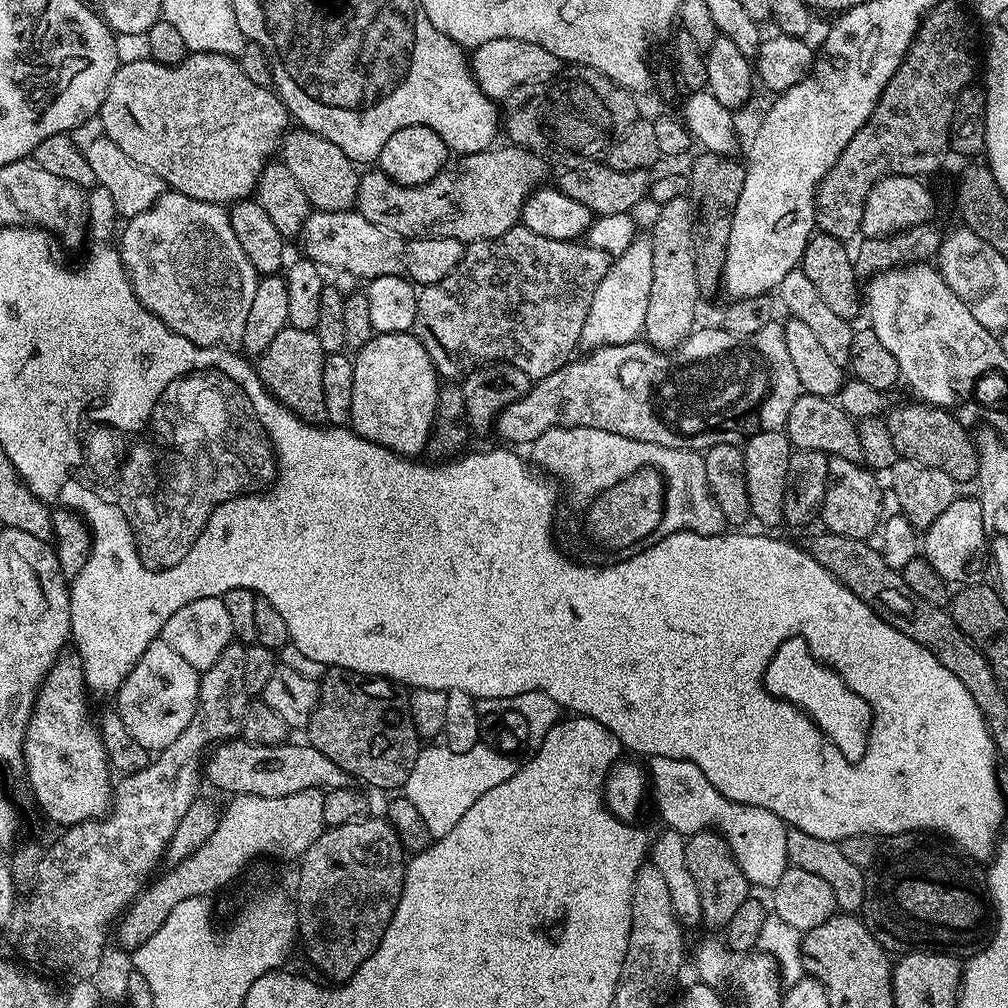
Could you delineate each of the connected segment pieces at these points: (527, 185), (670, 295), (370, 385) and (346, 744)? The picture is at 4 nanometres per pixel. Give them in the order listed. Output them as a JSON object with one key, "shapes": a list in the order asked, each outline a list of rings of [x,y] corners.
{"shapes":[[[[493,146],[487,152],[469,152],[457,155],[455,158],[449,159],[443,170],[422,186],[402,186],[391,180],[385,172],[365,171],[358,182],[355,211],[360,212],[362,218],[374,222],[374,226],[382,226],[401,238],[437,236],[465,242],[498,238],[509,232],[511,228],[517,227],[524,204],[543,181],[540,179],[544,176],[544,164],[546,164],[545,157],[536,156],[525,148],[500,147]]],[[[681,194],[659,205],[650,239],[654,258],[654,282],[650,282],[650,298],[646,306],[643,335],[647,343],[661,350],[675,350],[694,330],[696,303],[702,300],[698,278],[694,274],[694,238],[696,205],[692,197]]],[[[411,332],[376,334],[370,342],[366,342],[366,346],[362,346],[355,353],[352,365],[354,366],[354,402],[350,421],[352,431],[370,442],[381,444],[383,448],[389,448],[391,452],[397,452],[399,456],[419,457],[421,455],[419,452],[423,453],[428,446],[441,386],[430,354],[426,354],[422,342],[418,342],[418,338]]],[[[329,667],[318,681],[320,693],[314,706],[314,714],[306,729],[307,743],[314,750],[320,750],[334,762],[334,766],[342,766],[346,774],[361,785],[372,788],[396,788],[408,781],[410,770],[414,770],[414,762],[422,747],[422,737],[416,732],[414,718],[410,714],[408,696],[393,681],[364,676],[349,668]]]]}

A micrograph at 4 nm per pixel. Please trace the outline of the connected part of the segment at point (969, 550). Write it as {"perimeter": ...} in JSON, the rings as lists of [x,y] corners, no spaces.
{"perimeter":[[[957,495],[956,500],[946,506],[941,517],[936,518],[923,533],[922,555],[949,585],[967,586],[985,579],[990,568],[988,535],[982,522],[982,506],[975,495]]]}

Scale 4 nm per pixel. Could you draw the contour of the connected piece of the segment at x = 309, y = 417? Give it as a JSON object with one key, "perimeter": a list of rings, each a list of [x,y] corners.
{"perimeter":[[[289,326],[278,333],[274,342],[270,342],[270,346],[266,346],[266,350],[258,358],[260,380],[268,393],[307,424],[323,425],[328,419],[326,397],[322,394],[322,366],[325,355],[322,342],[318,342],[315,332]]]}

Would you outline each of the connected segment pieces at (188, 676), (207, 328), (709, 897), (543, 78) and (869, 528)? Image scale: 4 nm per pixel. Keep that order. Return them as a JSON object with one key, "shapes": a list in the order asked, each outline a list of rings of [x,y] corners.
{"shapes":[[[[158,638],[146,646],[146,654],[128,672],[122,686],[115,692],[114,710],[122,718],[130,738],[138,746],[149,750],[159,750],[170,746],[194,718],[194,710],[200,693],[200,672],[182,654],[166,646],[163,638]]],[[[168,190],[152,207],[131,217],[125,224],[128,225],[120,240],[118,236],[120,260],[138,302],[167,328],[174,330],[174,334],[182,334],[200,348],[239,345],[242,330],[246,330],[246,317],[254,303],[258,275],[235,237],[228,212],[221,205]]],[[[705,830],[691,833],[686,839],[685,850],[690,874],[694,876],[698,886],[703,923],[708,923],[716,930],[723,930],[730,922],[730,917],[738,911],[738,906],[742,906],[742,902],[750,898],[749,873],[738,866],[730,846],[719,831]]],[[[498,38],[485,44],[478,44],[470,56],[472,79],[491,100],[497,102],[503,102],[529,86],[545,84],[547,80],[560,75],[561,71],[562,61],[554,54],[550,54],[550,50],[542,50],[542,46],[510,38]]],[[[831,457],[828,462],[828,489],[822,511],[823,527],[846,538],[868,540],[881,527],[884,516],[884,488],[876,481],[877,473],[863,463],[846,458]]]]}

